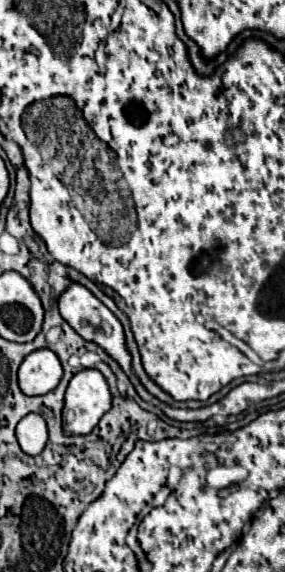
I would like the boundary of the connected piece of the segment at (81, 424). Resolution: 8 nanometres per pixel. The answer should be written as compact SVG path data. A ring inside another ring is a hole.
M90 368L72 376L62 412L62 430L68 436L84 436L94 430L100 418L110 410L112 394L106 378Z

